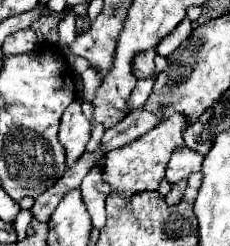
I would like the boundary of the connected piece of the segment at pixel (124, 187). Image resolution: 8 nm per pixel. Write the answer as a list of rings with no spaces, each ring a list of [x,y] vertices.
[[[175,112],[173,116],[169,116],[167,120],[163,120],[157,128],[153,128],[149,134],[143,134],[141,138],[137,138],[135,142],[111,150],[105,158],[105,172],[103,178],[105,182],[109,182],[111,190],[121,192],[121,194],[135,194],[135,192],[143,192],[143,190],[157,190],[159,182],[165,178],[165,166],[171,158],[171,152],[177,146],[183,146],[183,130],[187,128],[189,120],[185,114]]]

